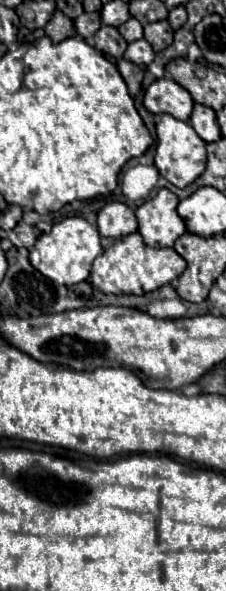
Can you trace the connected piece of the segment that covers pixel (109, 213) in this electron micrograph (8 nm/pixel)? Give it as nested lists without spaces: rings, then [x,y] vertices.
[[[112,201],[104,205],[98,213],[98,229],[102,237],[124,237],[138,231],[138,221],[134,209],[126,203]]]

